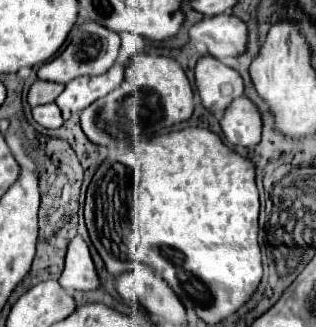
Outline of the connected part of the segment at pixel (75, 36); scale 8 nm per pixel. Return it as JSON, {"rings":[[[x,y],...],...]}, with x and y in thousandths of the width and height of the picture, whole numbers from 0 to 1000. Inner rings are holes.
{"rings":[[[266,67],[259,80],[241,80],[222,104],[222,135],[209,141],[209,153],[171,177],[165,190],[146,190],[127,202],[120,214],[120,239],[127,245],[152,245],[152,251],[190,251],[190,257],[215,257],[222,245],[247,239],[247,232],[310,232],[329,226],[373,177],[373,153],[380,153],[380,110],[304,67]]]}

